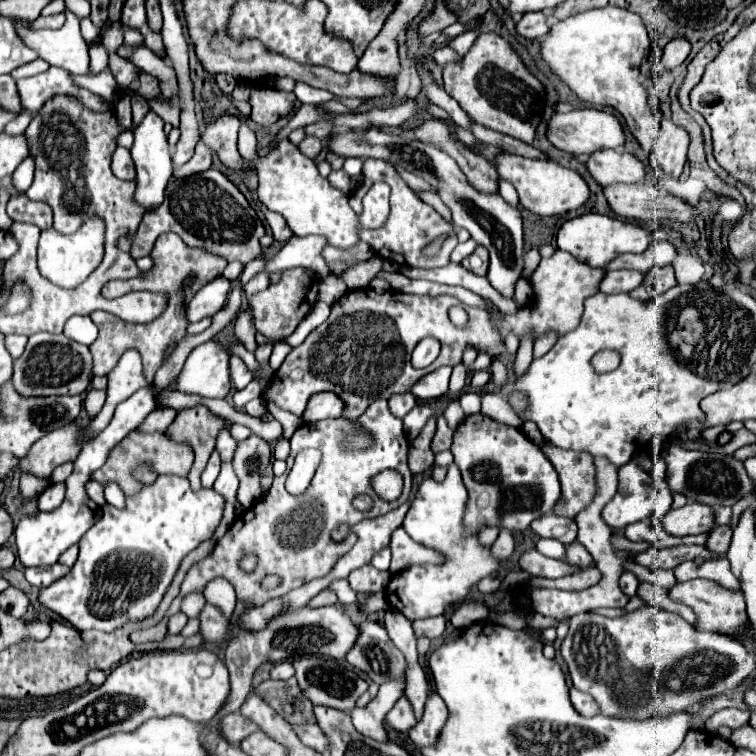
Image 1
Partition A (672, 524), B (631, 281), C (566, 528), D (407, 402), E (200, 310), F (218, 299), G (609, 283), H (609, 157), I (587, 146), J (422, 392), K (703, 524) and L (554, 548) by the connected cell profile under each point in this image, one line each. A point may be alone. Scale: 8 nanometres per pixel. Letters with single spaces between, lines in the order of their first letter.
A K
B G
C
D
E F
H
I
J
L

